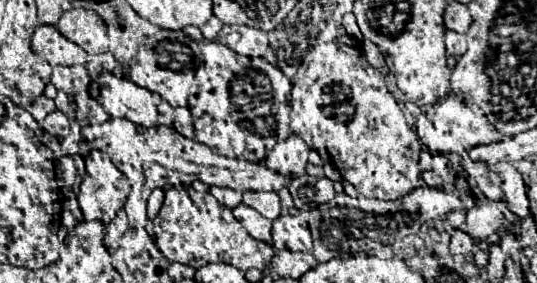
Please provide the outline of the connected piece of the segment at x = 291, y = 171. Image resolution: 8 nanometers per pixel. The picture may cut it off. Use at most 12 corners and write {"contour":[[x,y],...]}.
{"contour":[[290,136],[272,148],[266,166],[288,178],[306,172],[308,146]]}

